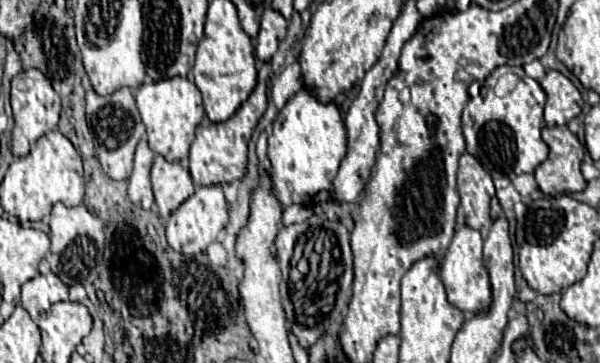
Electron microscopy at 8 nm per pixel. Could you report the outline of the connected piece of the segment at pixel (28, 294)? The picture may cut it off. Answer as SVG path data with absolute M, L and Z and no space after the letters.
M37 275L21 287L21 305L27 309L31 319L39 319L57 301L67 301L67 285L57 279L57 275Z

